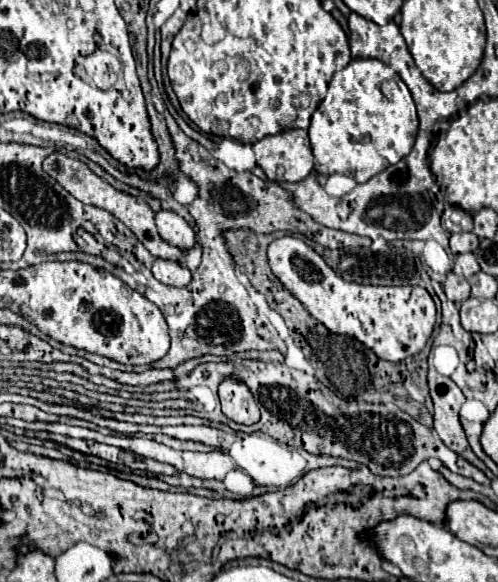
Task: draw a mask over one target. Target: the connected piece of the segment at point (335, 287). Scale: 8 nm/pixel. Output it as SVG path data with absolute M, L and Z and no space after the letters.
M284 235L268 245L272 273L328 331L348 335L372 349L380 359L402 361L418 355L428 343L436 305L430 293L418 285L378 286L348 283L338 277L324 259L296 235Z

